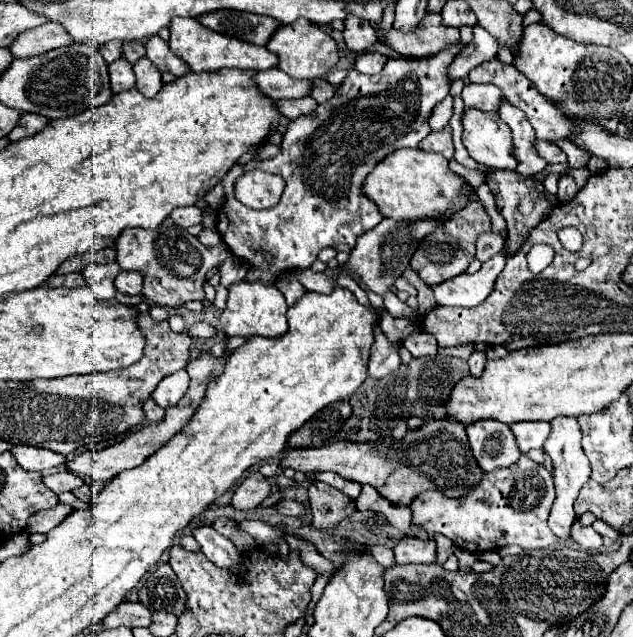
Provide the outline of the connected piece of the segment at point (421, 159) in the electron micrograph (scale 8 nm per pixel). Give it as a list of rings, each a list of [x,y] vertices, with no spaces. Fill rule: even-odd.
[[[400,149],[384,157],[364,179],[362,195],[374,201],[384,217],[396,221],[408,219],[442,219],[466,207],[470,201],[470,193],[464,189],[466,181],[450,171],[448,161],[442,155],[426,153],[422,149]],[[466,195],[466,197],[460,197]]]

